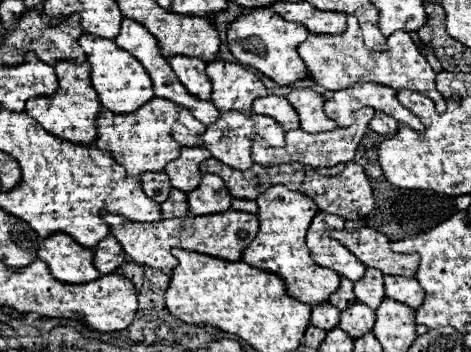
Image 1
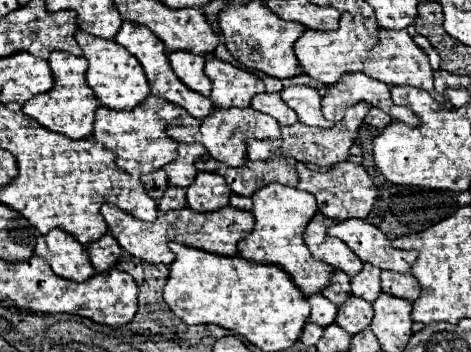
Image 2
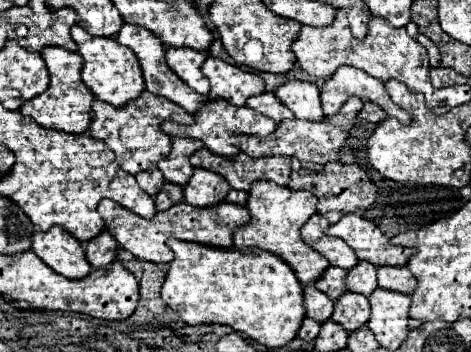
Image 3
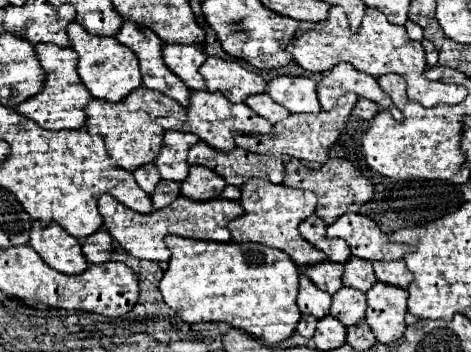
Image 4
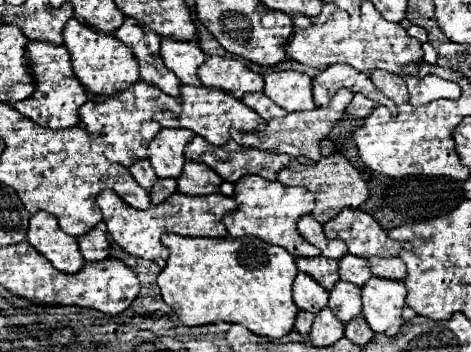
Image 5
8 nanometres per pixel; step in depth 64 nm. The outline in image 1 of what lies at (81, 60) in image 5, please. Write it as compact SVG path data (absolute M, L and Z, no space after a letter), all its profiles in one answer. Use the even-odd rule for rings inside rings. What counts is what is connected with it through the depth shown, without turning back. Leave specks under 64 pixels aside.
M82 34L78 38L78 44L86 52L86 58L92 66L92 74L90 74L92 86L98 92L98 98L106 110L116 112L116 114L128 114L128 112L138 110L142 104L146 104L154 96L152 80L148 72L144 70L144 66L132 54L120 50L120 46L116 46L114 40Z

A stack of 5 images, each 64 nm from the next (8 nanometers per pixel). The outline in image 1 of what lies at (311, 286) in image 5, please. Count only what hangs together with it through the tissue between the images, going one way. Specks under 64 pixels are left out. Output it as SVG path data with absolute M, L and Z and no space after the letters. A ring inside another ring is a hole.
M324 302L324 304L316 304L312 306L312 318L310 318L310 324L322 328L322 330L332 330L336 328L340 322L340 310L336 310L330 302Z

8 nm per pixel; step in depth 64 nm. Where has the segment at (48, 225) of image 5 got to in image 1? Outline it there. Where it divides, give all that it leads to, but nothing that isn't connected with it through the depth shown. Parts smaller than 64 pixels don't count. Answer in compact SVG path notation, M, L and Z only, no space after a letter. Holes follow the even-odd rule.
M56 232L42 240L38 248L38 258L42 258L56 280L70 284L84 284L96 280L100 272L94 268L94 252L72 240L72 236Z

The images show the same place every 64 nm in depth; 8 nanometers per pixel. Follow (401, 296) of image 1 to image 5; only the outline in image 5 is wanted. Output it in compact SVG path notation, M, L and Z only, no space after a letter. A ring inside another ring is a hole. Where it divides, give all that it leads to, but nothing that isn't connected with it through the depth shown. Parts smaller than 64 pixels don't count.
M372 256L368 258L372 274L380 278L390 278L390 280L402 280L406 276L406 264L398 256Z

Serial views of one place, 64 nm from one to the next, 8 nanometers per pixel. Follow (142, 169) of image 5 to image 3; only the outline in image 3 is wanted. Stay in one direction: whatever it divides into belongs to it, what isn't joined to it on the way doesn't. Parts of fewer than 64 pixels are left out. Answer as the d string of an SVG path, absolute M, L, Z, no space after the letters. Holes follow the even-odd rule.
M150 168L148 172L138 172L136 180L138 180L140 188L150 196L156 196L164 184L164 176L158 168Z

